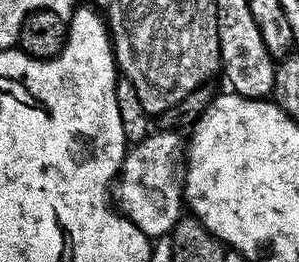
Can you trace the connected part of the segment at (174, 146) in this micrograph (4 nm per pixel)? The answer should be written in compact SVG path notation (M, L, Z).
M157 129L150 132L125 153L124 163L114 179L116 209L152 240L171 235L176 221L182 217L184 196L182 178L178 173L182 162L182 142L180 146L179 136L179 133L171 130Z

